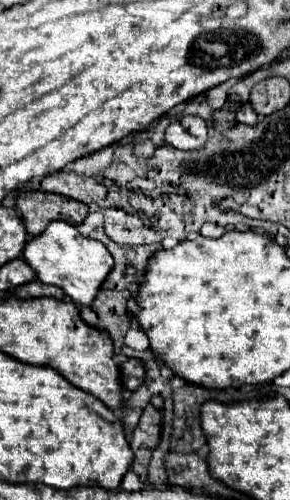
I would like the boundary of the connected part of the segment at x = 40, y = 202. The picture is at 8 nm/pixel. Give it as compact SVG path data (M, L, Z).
M43 190L21 192L17 196L17 210L21 212L29 236L39 236L53 220L81 224L89 214L83 202Z

